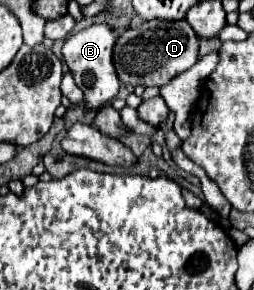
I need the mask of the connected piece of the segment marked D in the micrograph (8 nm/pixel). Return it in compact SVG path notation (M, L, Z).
M150 20L136 28L126 30L116 46L114 46L114 66L120 82L130 86L164 86L170 78L182 74L190 66L196 64L200 38L190 28L186 20L166 22L166 20Z

